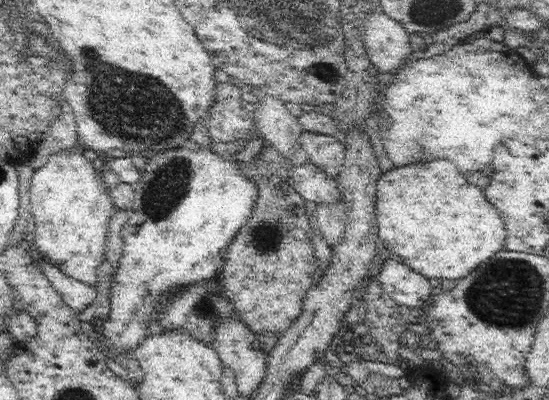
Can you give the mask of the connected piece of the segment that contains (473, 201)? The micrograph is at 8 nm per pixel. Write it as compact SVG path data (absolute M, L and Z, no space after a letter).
M448 158L392 168L377 178L376 196L377 225L384 246L390 250L400 250L400 258L404 258L404 262L412 262L410 266L416 272L425 274L437 283L445 279L461 279L504 248L507 230L498 210L488 202L484 190L470 184Z

